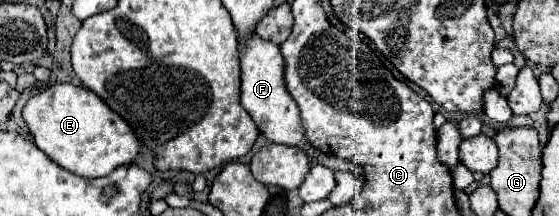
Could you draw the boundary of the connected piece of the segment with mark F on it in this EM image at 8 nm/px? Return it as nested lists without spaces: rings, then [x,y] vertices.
[[[252,32],[246,44],[240,46],[240,62],[242,62],[242,106],[250,112],[260,132],[270,142],[298,146],[308,156],[320,154],[316,148],[310,148],[310,144],[306,144],[306,138],[302,136],[302,122],[298,120],[298,106],[294,98],[290,96],[290,92],[286,90],[286,82],[284,82],[284,56],[280,52],[280,46]]]

